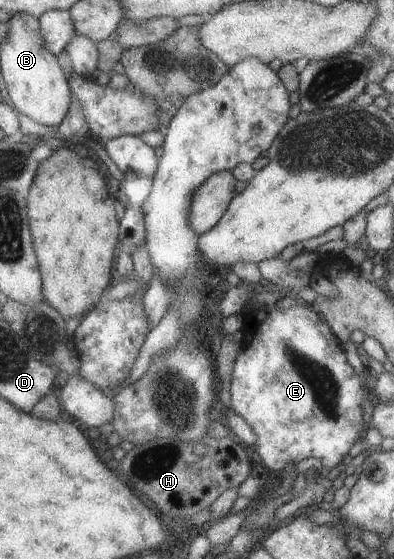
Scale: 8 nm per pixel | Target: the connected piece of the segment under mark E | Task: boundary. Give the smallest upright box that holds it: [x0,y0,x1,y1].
[230,304,373,471]

